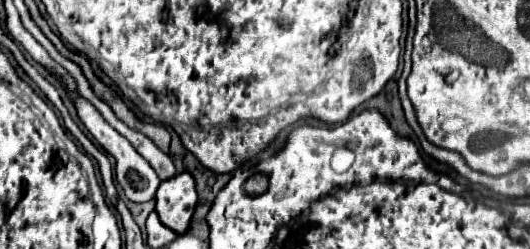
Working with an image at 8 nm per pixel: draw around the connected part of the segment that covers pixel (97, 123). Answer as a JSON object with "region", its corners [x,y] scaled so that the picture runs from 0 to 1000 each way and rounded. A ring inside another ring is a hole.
{"region":[[[142,390],[142,430],[145,430],[145,462],[149,462],[153,494],[164,510],[164,526],[179,550],[179,566],[183,566],[202,614],[209,614],[209,622],[217,631],[217,647],[221,647],[221,663],[217,663],[217,711],[221,711],[221,735],[225,735],[225,751],[232,759],[236,791],[240,791],[243,807],[255,807],[255,815],[270,815],[270,807],[281,807],[285,791],[292,791],[292,767],[296,767],[304,719],[296,711],[296,695],[289,695],[285,663],[247,590],[247,574],[243,574],[236,550],[228,550],[228,542],[183,454],[183,438],[175,438],[175,422],[168,422],[168,406],[160,406],[160,390]]]}

